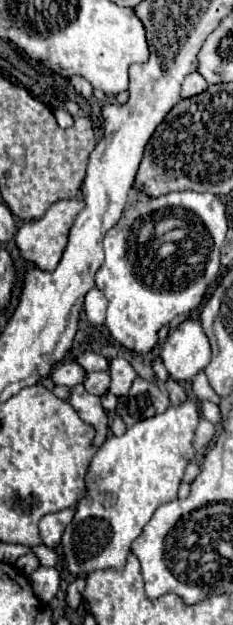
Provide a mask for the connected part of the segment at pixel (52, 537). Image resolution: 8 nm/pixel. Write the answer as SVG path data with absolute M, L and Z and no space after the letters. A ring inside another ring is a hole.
M68 507L68 509L62 509L58 513L50 513L50 515L42 517L42 521L40 521L40 537L42 537L46 547L52 549L52 547L58 545L62 533L64 533L64 527L74 517L74 511L76 511L76 507Z

